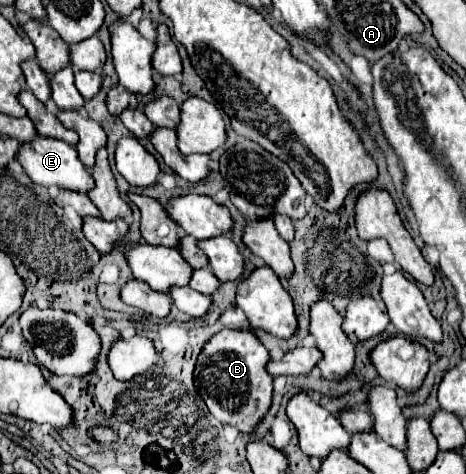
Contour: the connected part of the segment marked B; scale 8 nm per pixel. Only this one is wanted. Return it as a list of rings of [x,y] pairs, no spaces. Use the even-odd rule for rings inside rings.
[[[220,330],[206,340],[196,360],[194,386],[210,414],[244,434],[252,434],[272,402],[272,376],[266,372],[268,360],[268,350],[250,330]]]

